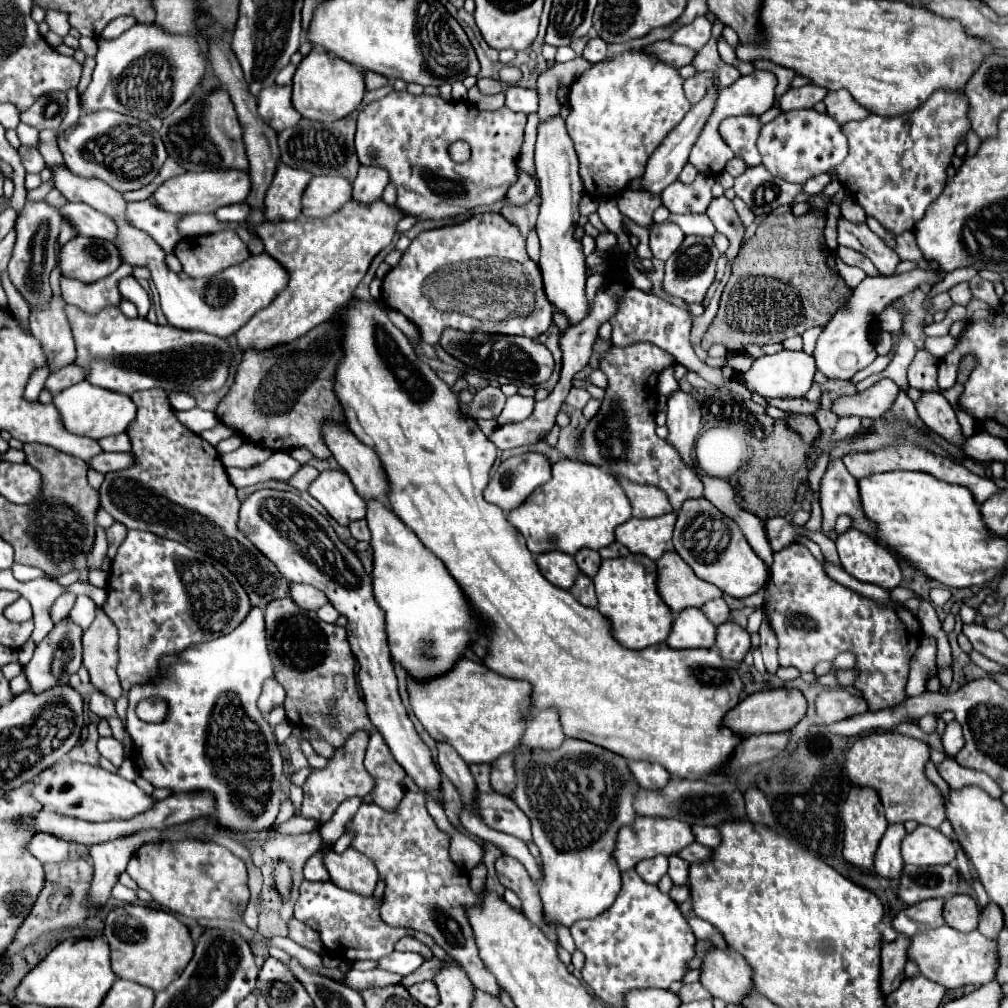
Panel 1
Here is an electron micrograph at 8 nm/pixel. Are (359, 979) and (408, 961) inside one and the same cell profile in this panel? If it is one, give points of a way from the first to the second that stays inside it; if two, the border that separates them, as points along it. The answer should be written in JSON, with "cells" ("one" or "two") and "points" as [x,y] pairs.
{"cells":"two","points":[[378,968],[404,976]]}

